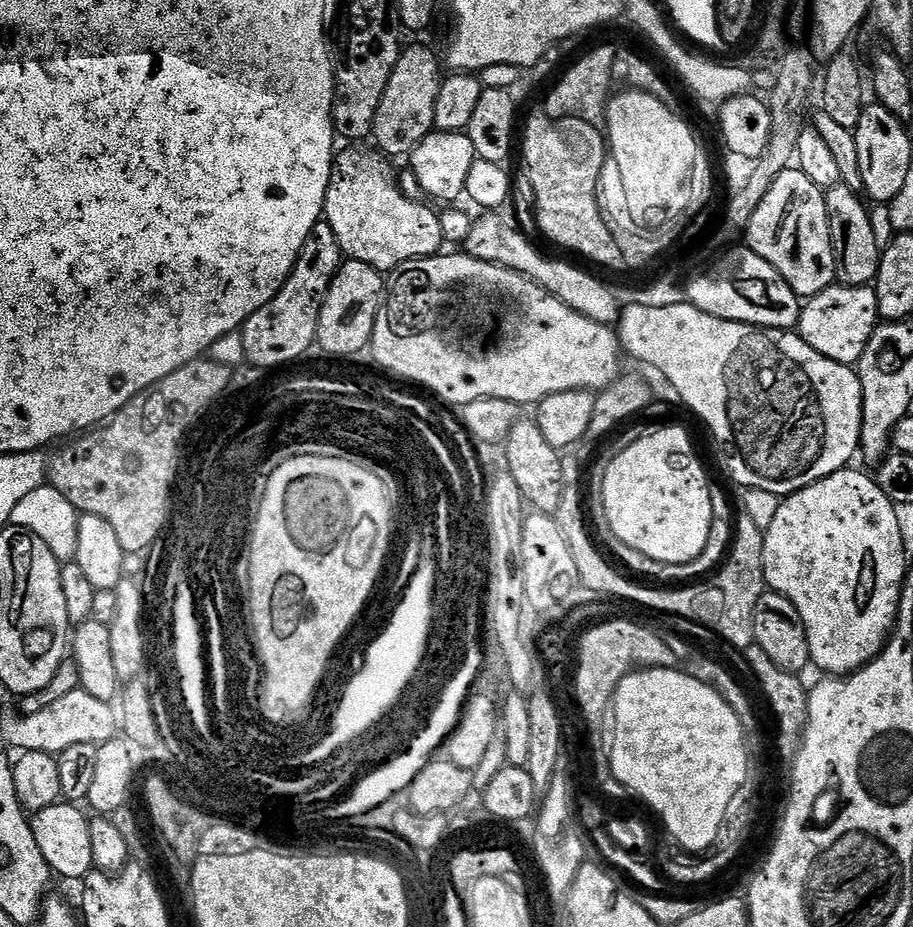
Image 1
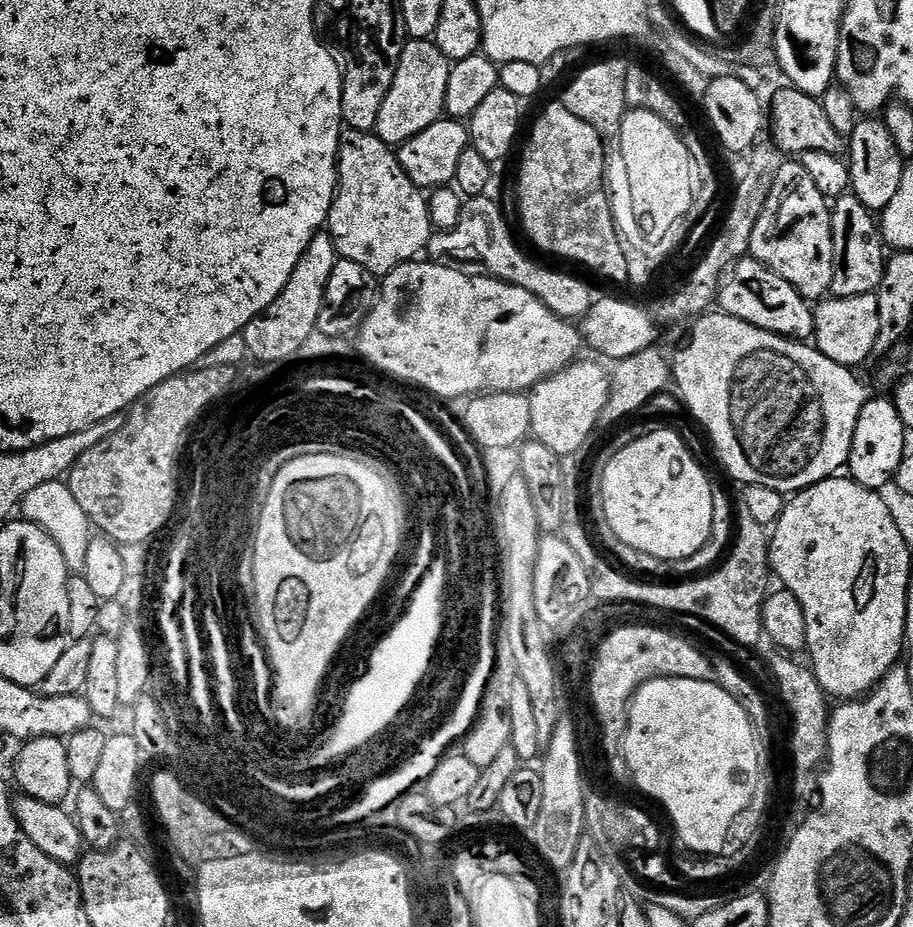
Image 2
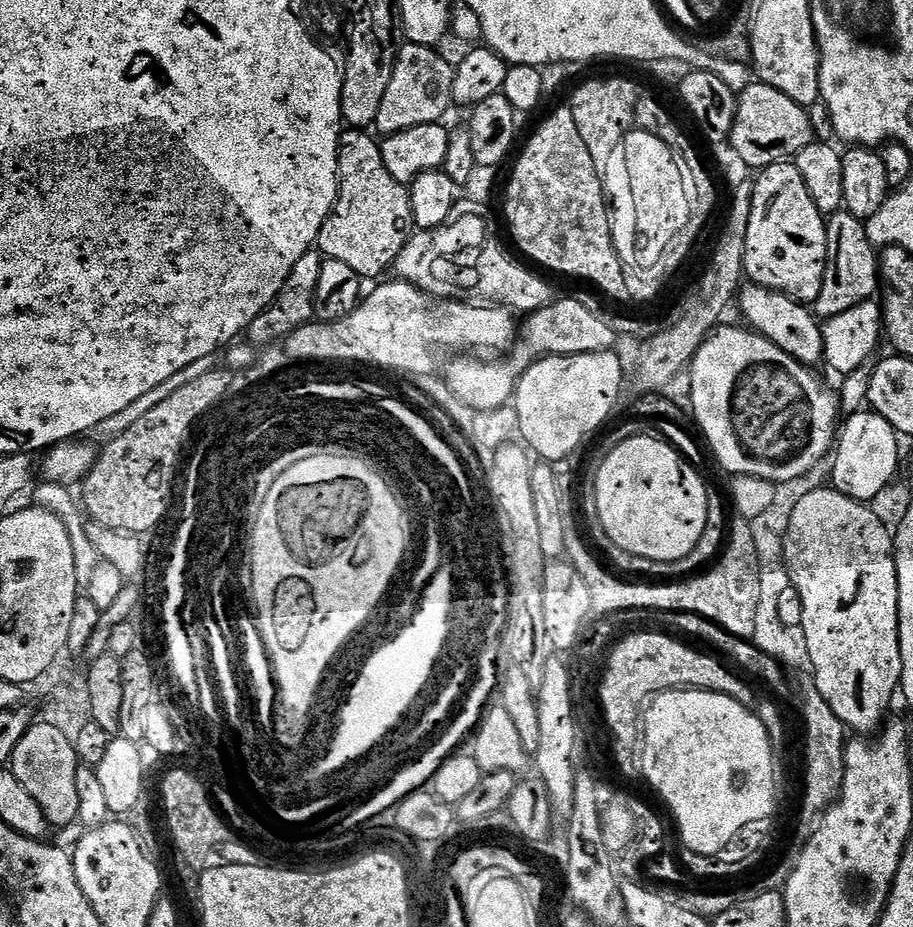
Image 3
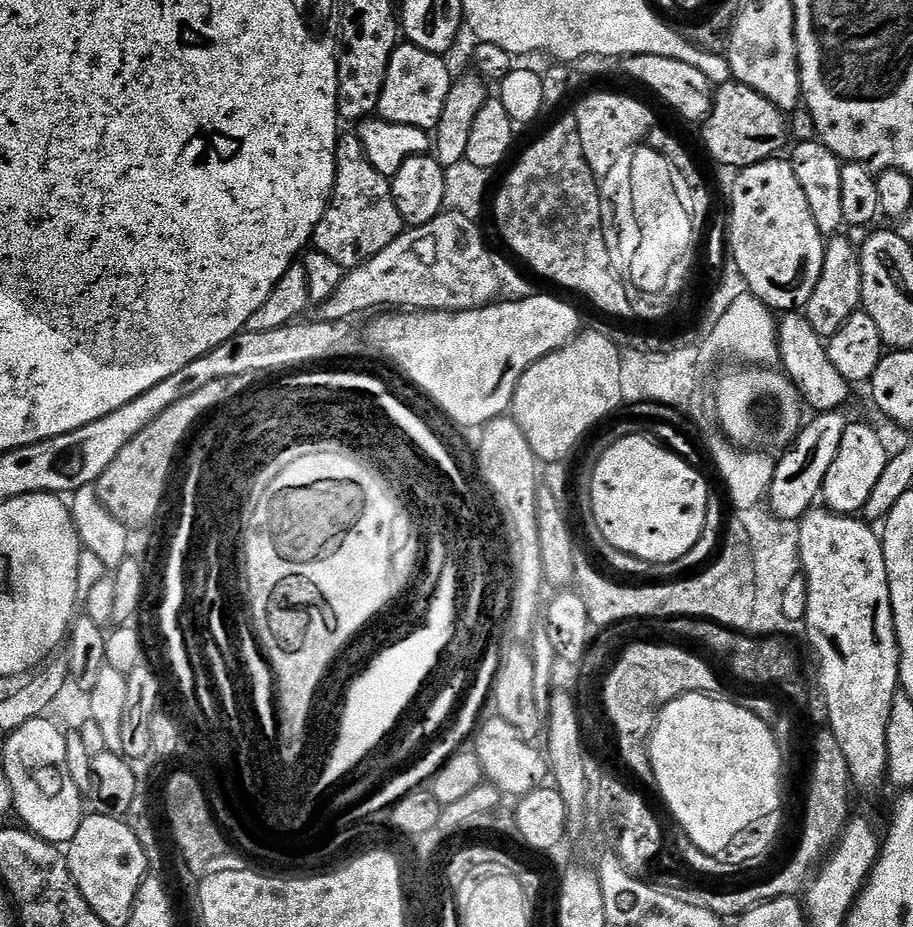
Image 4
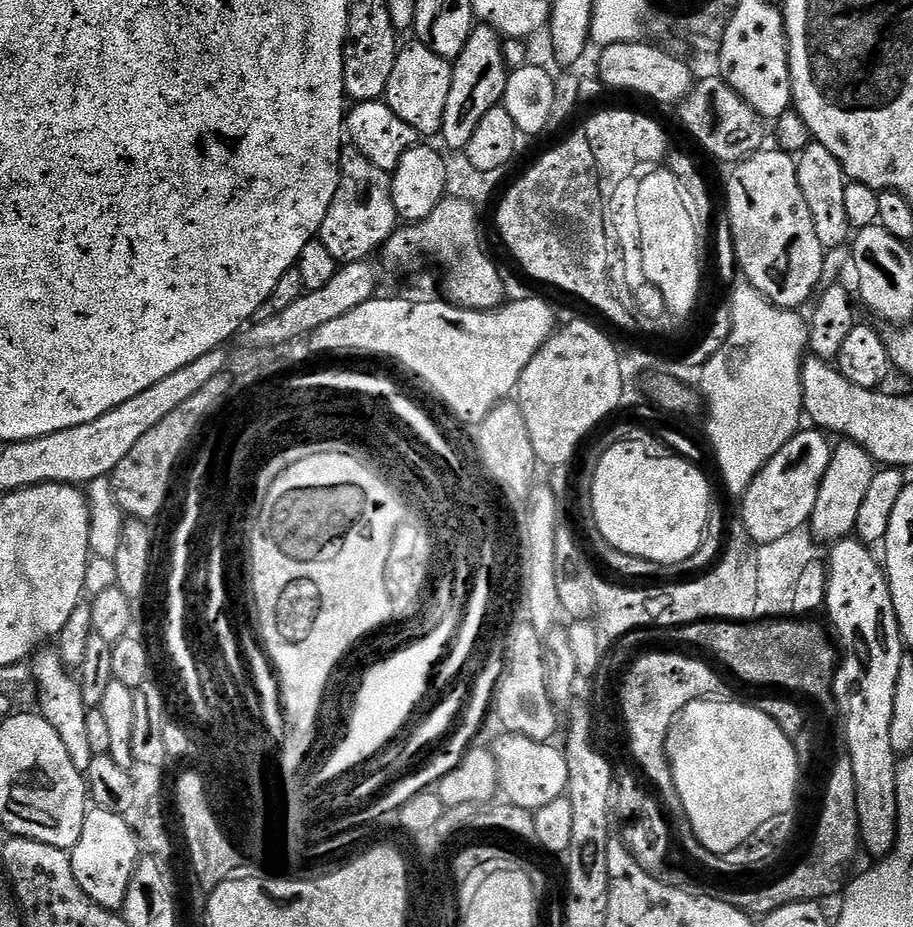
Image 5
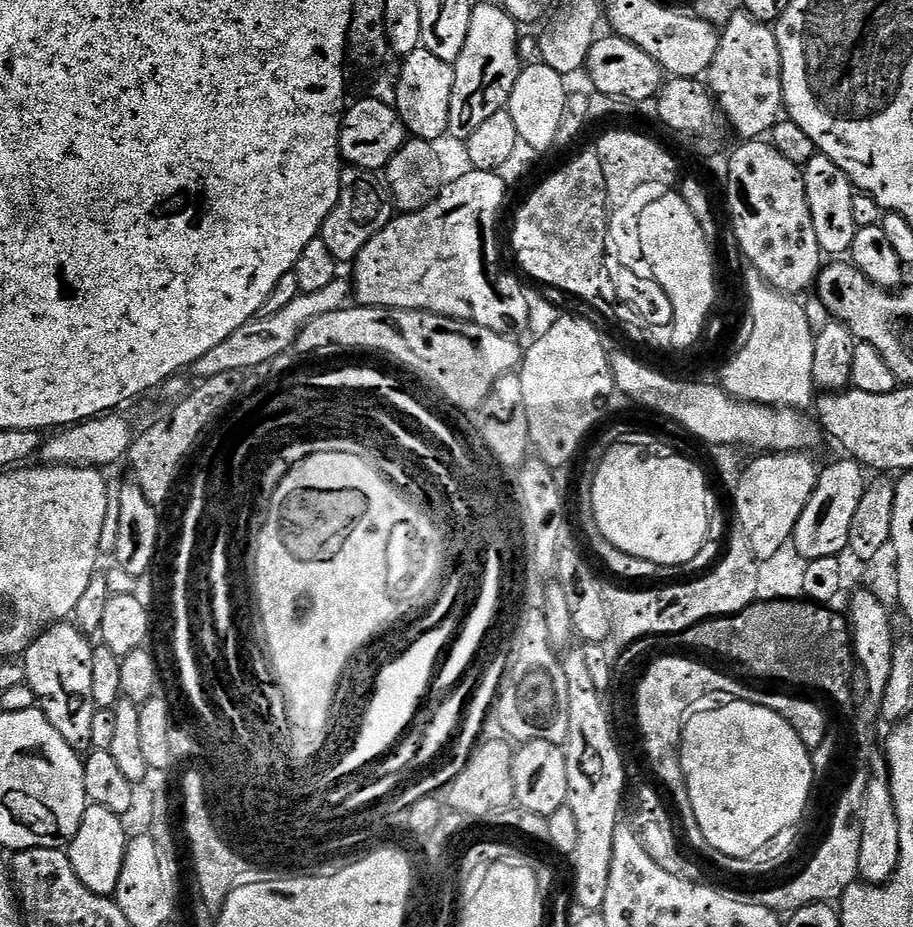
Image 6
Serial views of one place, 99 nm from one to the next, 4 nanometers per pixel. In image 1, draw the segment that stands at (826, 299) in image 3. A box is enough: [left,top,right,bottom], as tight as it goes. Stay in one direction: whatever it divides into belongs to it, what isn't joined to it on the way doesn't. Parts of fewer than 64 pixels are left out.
[826,183,882,286]

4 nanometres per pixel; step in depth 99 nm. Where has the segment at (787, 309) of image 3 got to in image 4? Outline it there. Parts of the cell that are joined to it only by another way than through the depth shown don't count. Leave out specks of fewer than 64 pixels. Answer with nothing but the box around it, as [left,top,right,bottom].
[778,311,850,414]

